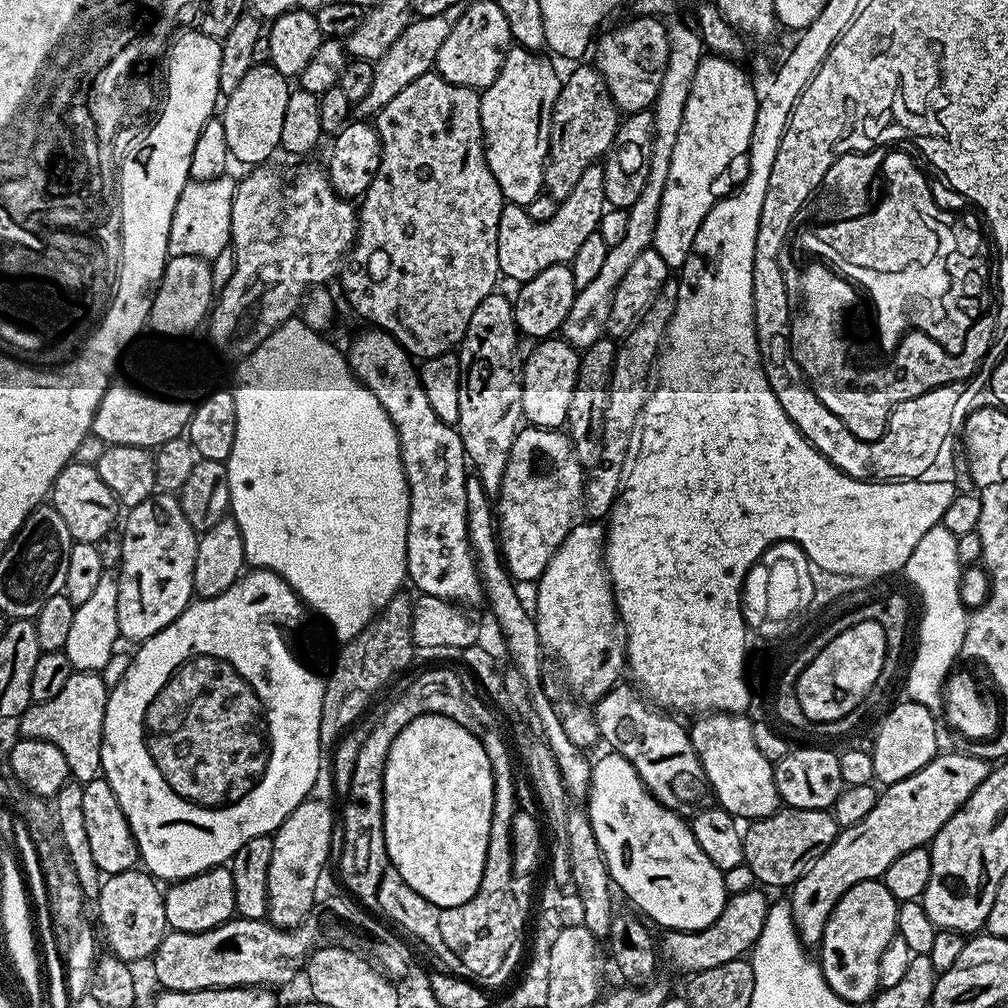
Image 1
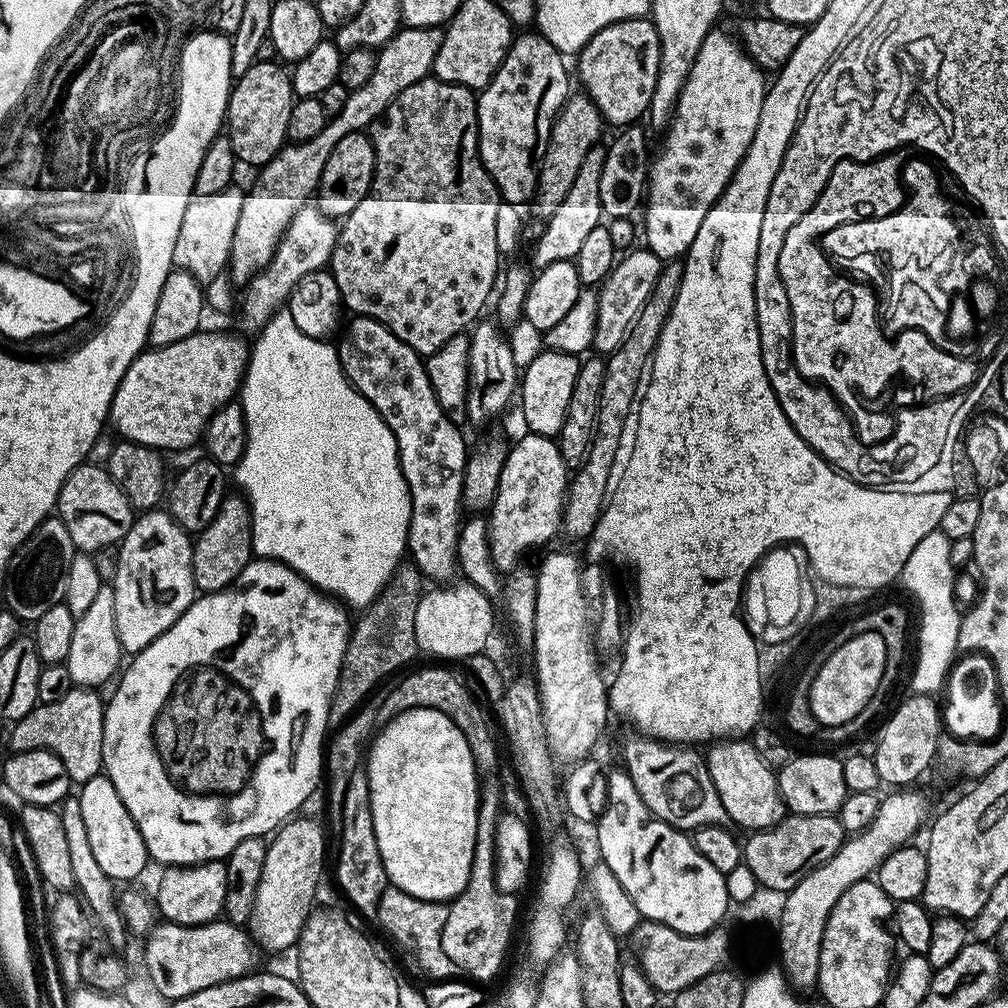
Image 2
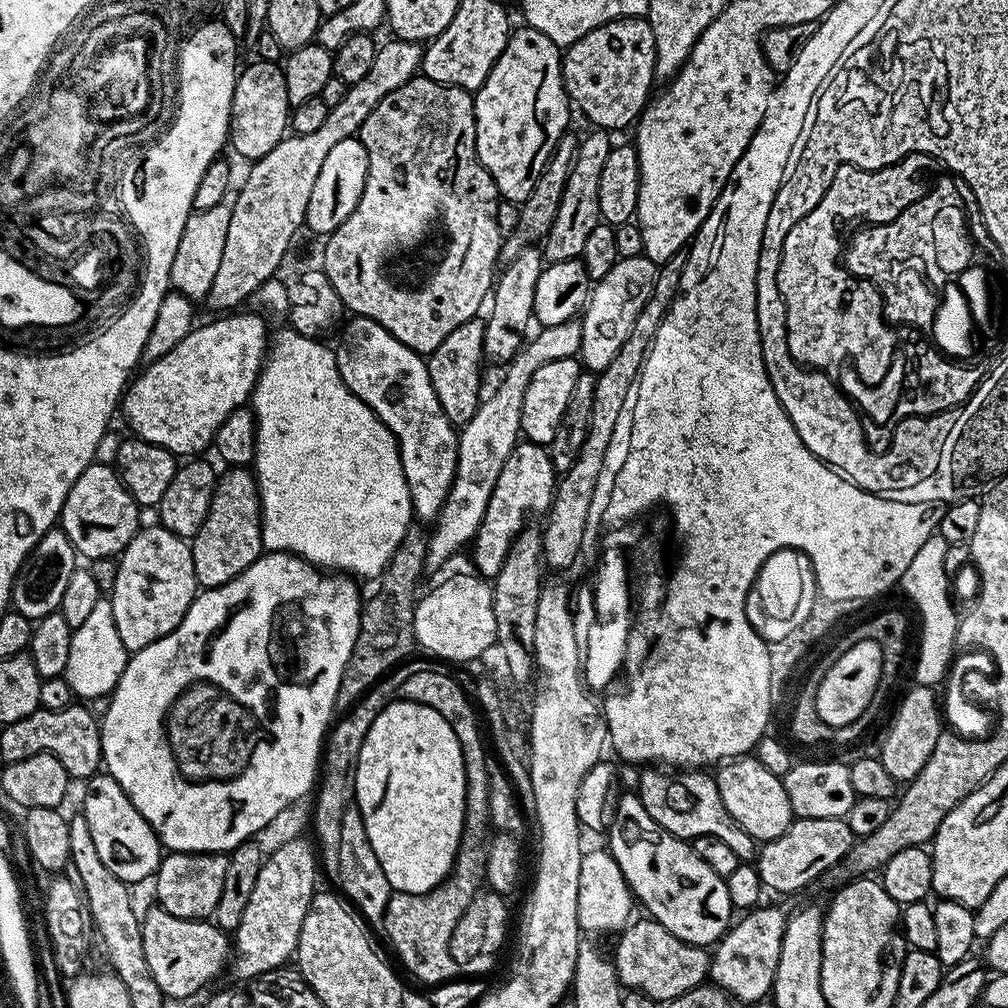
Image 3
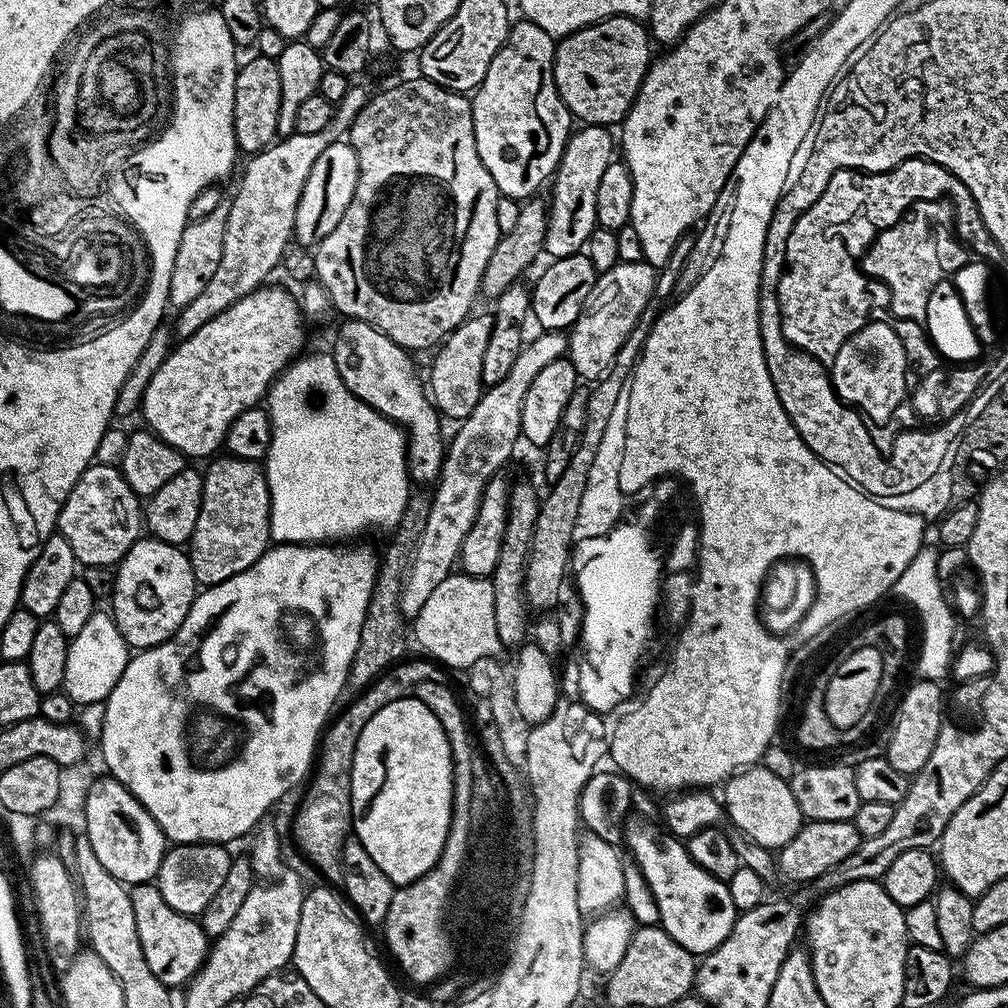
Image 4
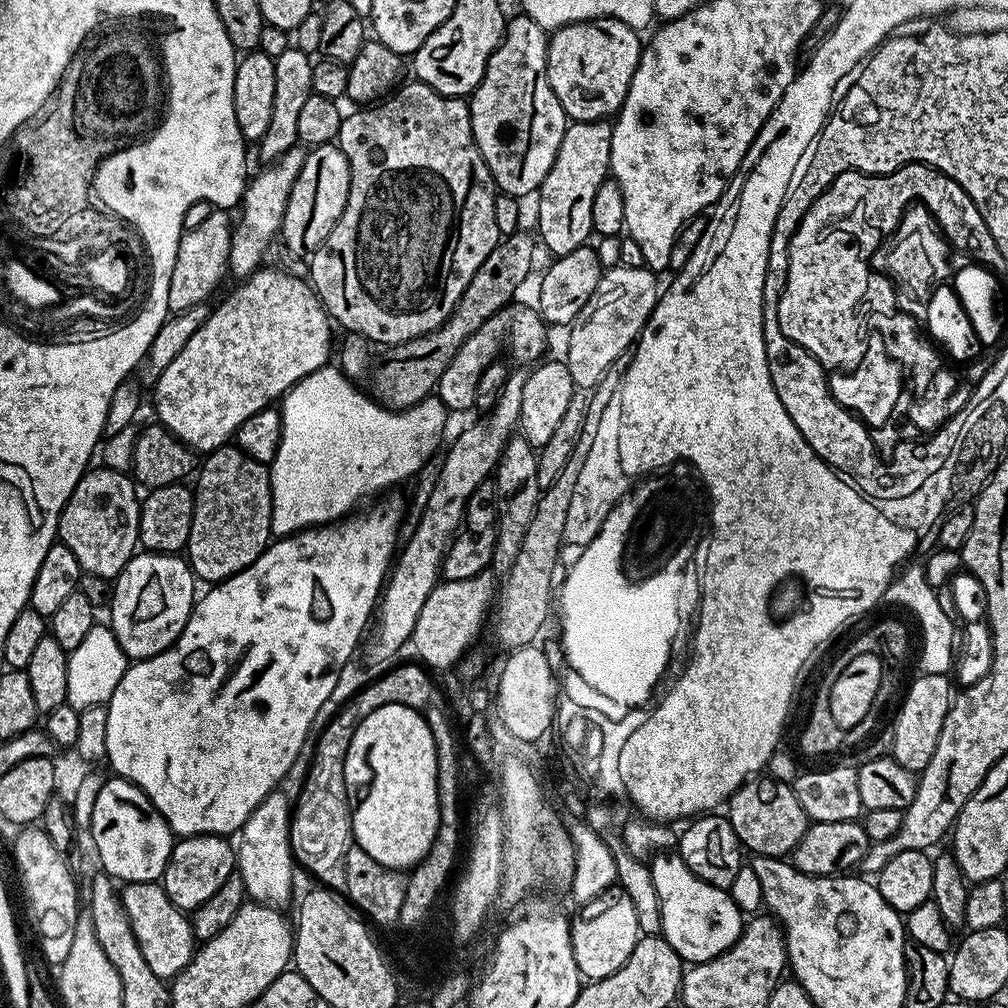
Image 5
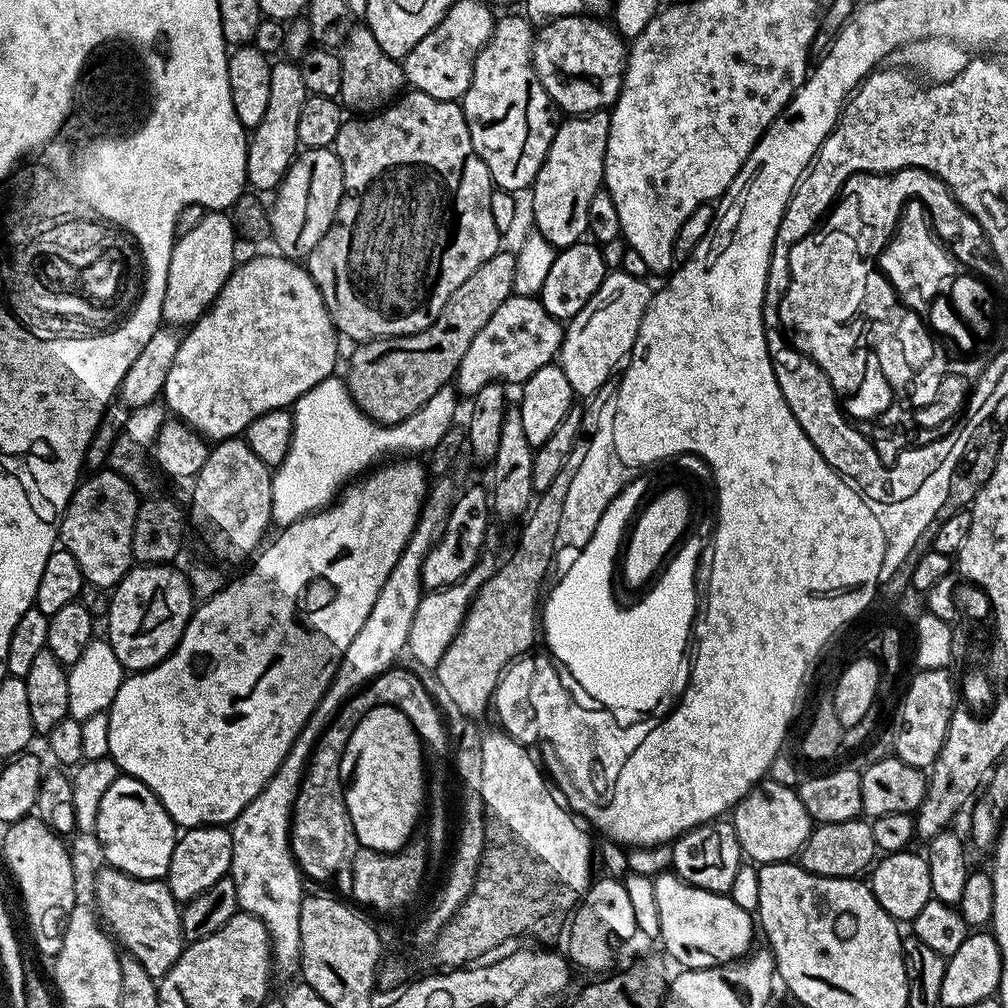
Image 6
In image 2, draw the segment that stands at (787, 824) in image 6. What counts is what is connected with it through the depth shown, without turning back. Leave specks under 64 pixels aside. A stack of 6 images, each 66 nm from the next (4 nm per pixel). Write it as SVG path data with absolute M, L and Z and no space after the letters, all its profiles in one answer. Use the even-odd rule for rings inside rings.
M729 738L713 743L708 750L708 773L714 778L718 798L722 798L722 806L726 806L726 814L733 825L741 824L747 830L755 830L769 828L784 819L786 809L776 785L776 772L762 762L751 739Z

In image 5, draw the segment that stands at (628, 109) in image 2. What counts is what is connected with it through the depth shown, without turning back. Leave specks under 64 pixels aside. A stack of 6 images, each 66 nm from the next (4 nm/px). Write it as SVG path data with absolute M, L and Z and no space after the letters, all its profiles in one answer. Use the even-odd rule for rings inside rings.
M597 16L596 19L562 25L549 35L546 78L550 82L550 90L554 90L558 102L562 102L562 110L569 121L604 122L615 117L624 105L630 82L634 78L634 70L638 70L641 47L641 33L610 16Z

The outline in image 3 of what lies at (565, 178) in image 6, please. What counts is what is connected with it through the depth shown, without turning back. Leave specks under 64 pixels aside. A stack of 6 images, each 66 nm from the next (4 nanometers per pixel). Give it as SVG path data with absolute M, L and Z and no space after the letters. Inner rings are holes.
M592 130L585 140L581 139L576 146L576 158L572 162L572 172L568 175L566 190L554 218L554 226L542 244L542 252L549 261L575 260L579 257L582 246L586 246L586 237L600 220L598 210L598 181L602 165L613 148L613 141L608 141L609 133L604 130Z

